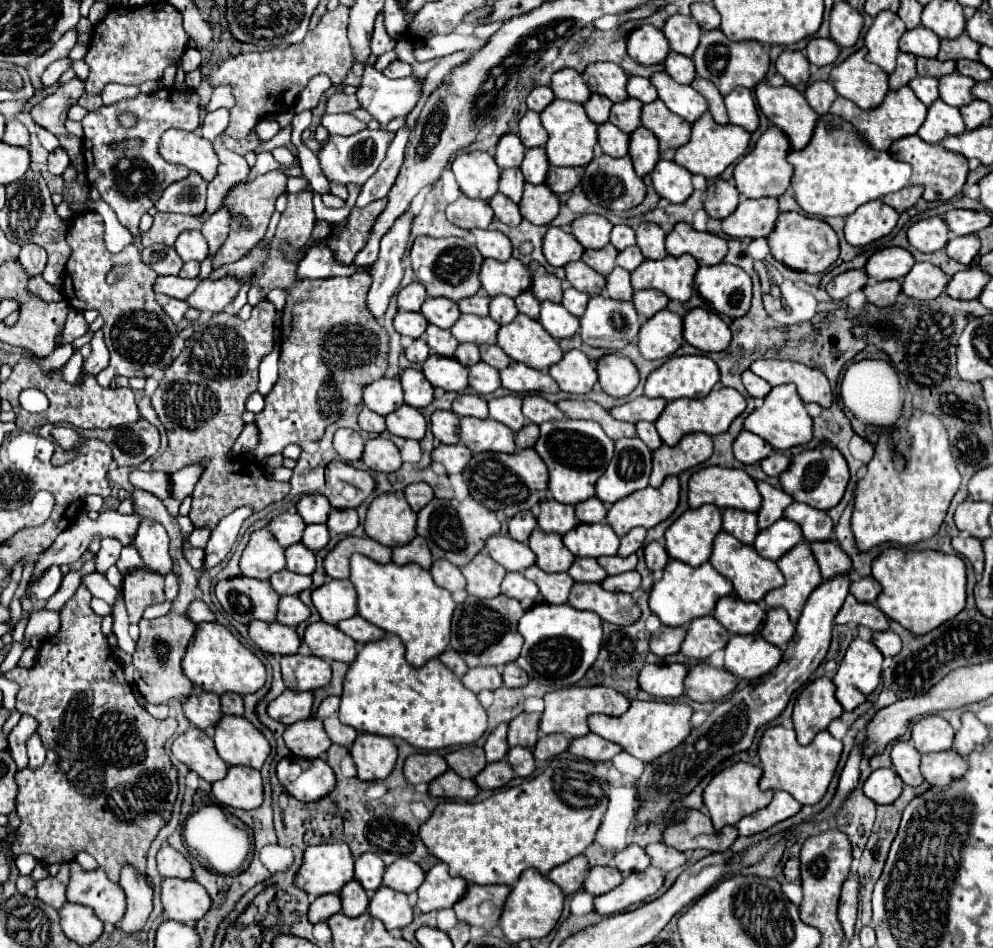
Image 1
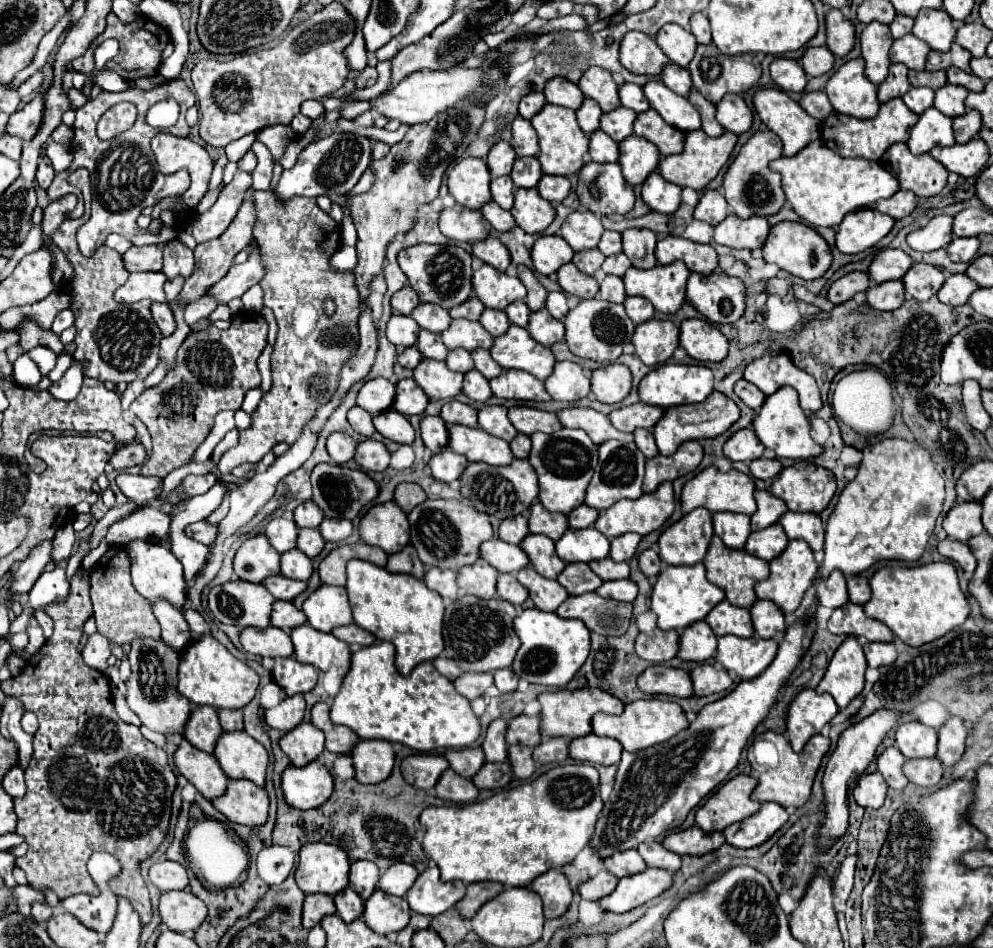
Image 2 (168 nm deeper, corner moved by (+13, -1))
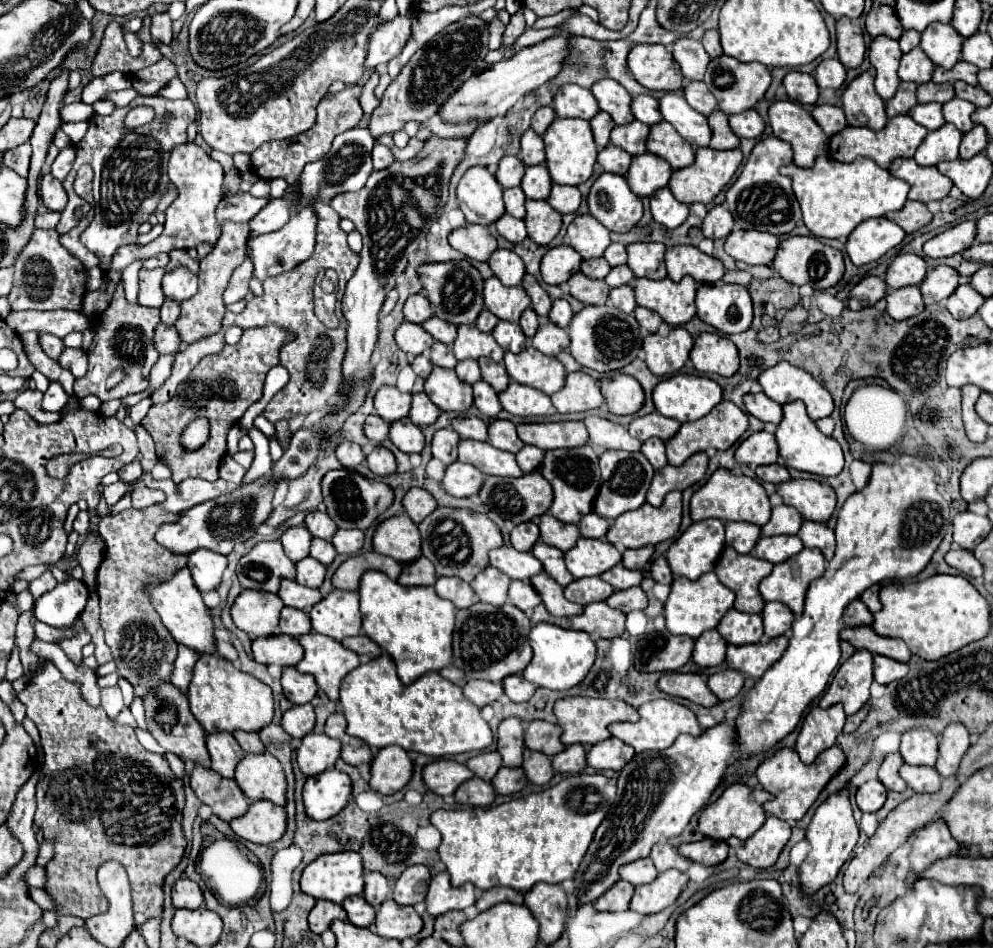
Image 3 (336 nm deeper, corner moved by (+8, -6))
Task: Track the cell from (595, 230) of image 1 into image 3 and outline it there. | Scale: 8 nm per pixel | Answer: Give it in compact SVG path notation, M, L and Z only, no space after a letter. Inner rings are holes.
M577 215L567 227L567 235L571 239L571 247L583 259L601 257L611 243L609 229L603 223L599 223L593 215Z

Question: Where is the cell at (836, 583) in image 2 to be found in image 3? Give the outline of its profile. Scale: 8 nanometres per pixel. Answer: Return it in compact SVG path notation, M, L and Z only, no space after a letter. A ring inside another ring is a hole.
M855 601L851 603L851 607L847 607L847 615L843 617L845 627L871 627L873 625L873 613L867 609L867 605L863 601Z

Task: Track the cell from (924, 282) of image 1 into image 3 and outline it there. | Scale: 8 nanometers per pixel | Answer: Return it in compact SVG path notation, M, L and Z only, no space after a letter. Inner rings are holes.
M939 265L933 271L929 271L927 279L921 285L921 293L927 303L933 303L947 299L957 287L959 287L959 273L953 267Z

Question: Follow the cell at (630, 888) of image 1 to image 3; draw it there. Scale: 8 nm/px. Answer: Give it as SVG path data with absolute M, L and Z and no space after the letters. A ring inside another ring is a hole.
M675 869L659 873L659 877L653 883L639 885L635 889L635 895L631 899L631 909L643 915L659 913L661 909L675 903L679 893L685 889L687 881L689 881L687 873Z

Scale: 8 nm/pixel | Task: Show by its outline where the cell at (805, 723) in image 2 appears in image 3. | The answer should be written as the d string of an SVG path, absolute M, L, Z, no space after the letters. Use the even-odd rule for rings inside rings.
M833 705L827 711L813 707L807 713L795 747L803 763L813 763L821 751L829 749L835 743L837 735L843 731L845 717L847 715L843 711L843 705Z

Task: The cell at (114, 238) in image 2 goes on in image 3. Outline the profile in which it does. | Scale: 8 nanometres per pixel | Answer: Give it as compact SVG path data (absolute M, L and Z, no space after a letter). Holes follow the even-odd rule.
M185 143L185 145L175 147L175 151L171 153L169 179L177 185L179 197L165 211L167 221L165 221L163 233L145 247L137 247L137 245L121 247L113 255L111 269L123 271L135 259L147 259L151 255L169 253L173 249L191 249L191 247L197 247L201 243L209 243L213 247L219 241L221 229L219 229L219 223L215 219L215 209L217 209L217 205L223 197L223 191L221 191L221 187L223 187L223 167L217 161L213 161L199 145Z

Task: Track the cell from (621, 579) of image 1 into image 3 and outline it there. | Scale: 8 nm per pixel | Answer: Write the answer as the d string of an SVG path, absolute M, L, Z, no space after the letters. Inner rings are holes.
M631 587L631 589L625 589L625 591L615 591L605 603L609 607L623 611L623 613L631 613L635 609L647 607L647 595L643 593L641 587Z

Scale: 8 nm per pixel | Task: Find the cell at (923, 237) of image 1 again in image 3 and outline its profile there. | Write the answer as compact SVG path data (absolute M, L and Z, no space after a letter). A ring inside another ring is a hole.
M963 221L923 245L927 257L951 257L969 249L977 235L977 221Z

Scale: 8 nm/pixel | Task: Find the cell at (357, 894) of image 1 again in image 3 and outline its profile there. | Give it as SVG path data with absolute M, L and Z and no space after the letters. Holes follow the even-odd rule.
M357 895L357 897L345 899L345 901L343 901L343 907L345 907L345 911L347 911L349 923L353 923L353 925L357 925L357 927L369 927L369 925L373 925L377 911L375 911L363 897Z

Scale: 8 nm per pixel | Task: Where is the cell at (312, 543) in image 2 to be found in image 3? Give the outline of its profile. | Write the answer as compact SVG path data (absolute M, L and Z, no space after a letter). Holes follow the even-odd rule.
M313 539L313 543L311 543L311 557L315 557L319 563L331 565L331 561L335 559L335 555L337 555L337 551L335 551L335 547L331 545L331 541Z

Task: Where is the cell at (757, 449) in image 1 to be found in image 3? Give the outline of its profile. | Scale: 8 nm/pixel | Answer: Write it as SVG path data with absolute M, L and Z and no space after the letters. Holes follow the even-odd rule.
M759 431L747 437L735 451L735 459L745 465L771 465L777 463L779 445L773 433Z

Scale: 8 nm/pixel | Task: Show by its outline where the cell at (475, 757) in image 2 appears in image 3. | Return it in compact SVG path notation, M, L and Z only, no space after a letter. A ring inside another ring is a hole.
M497 751L479 753L479 755L475 755L475 757L471 757L471 759L467 761L467 767L469 767L477 777L491 781L491 779L497 775L497 771L503 767L503 759L501 759L501 755L499 755Z

